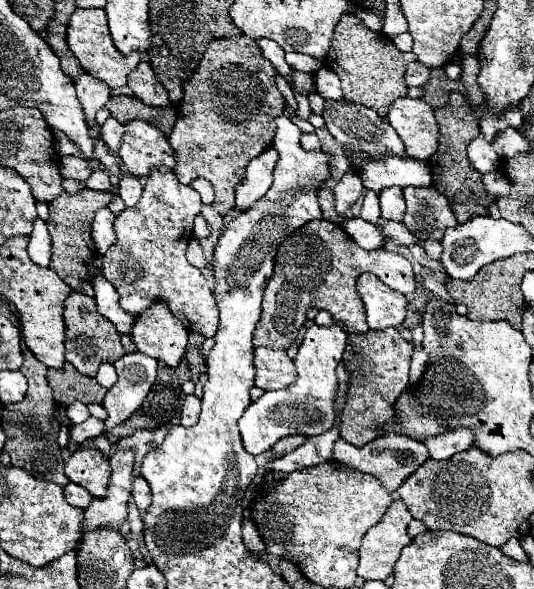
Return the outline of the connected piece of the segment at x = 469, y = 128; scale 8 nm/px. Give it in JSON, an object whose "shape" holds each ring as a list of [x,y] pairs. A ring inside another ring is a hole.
{"shape":[[[455,91],[455,93],[449,93],[449,101],[447,101],[445,107],[435,109],[435,119],[437,119],[437,123],[439,123],[439,135],[441,135],[441,137],[439,137],[437,153],[429,159],[429,167],[431,167],[431,173],[433,173],[433,187],[435,187],[441,195],[445,195],[445,197],[449,199],[449,205],[451,205],[451,209],[453,209],[453,213],[455,213],[455,217],[457,217],[459,223],[465,223],[465,221],[467,221],[469,217],[473,217],[473,215],[489,215],[489,205],[491,205],[491,201],[489,201],[489,195],[487,195],[483,183],[481,183],[481,173],[477,173],[477,171],[469,165],[469,159],[465,157],[465,149],[467,149],[469,141],[473,141],[473,139],[479,135],[479,123],[477,123],[475,113],[467,107],[463,95],[461,95],[459,91]]]}

